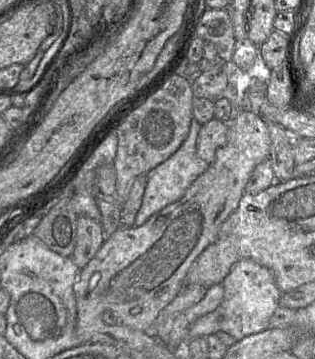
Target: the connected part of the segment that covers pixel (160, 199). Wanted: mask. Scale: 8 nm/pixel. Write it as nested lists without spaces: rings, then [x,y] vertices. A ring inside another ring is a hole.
[[[192,118],[189,133],[179,149],[147,173],[147,185],[133,227],[143,225],[152,215],[182,198],[190,185],[208,169],[210,164],[197,154],[196,144],[201,126],[195,118]]]

